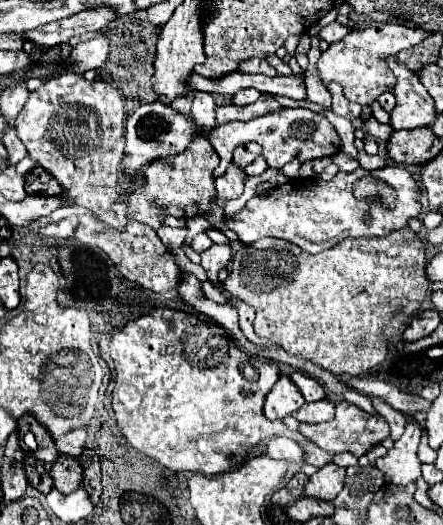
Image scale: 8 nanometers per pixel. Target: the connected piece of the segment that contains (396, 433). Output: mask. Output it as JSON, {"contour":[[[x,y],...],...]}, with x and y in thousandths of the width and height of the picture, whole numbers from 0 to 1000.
{"contour":[[[831,754],[831,758],[840,762],[840,770],[844,770],[849,785],[853,785],[853,789],[862,789],[862,792],[876,800],[880,819],[885,819],[880,834],[885,834],[885,838],[903,834],[903,827],[912,827],[912,811],[916,811],[916,796],[912,796],[912,789],[903,789],[903,785],[894,785],[894,781],[885,781],[876,770],[867,770],[867,766],[862,766],[858,758],[849,758],[849,754]]]}

